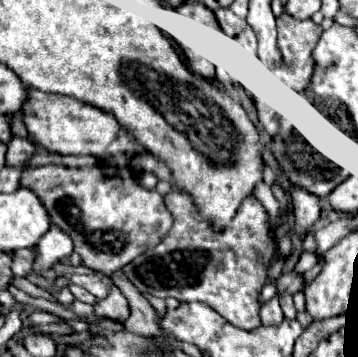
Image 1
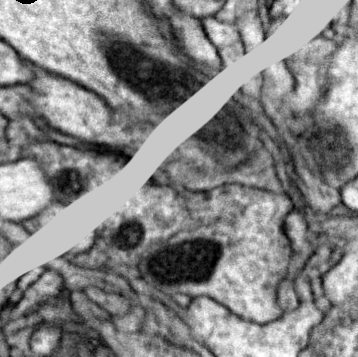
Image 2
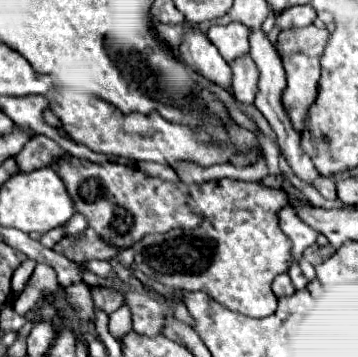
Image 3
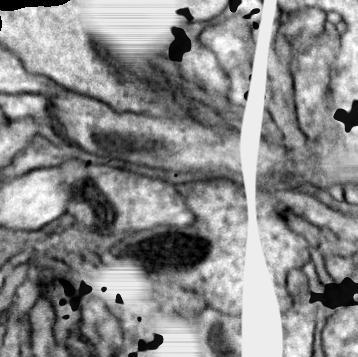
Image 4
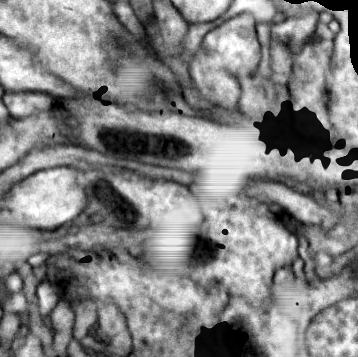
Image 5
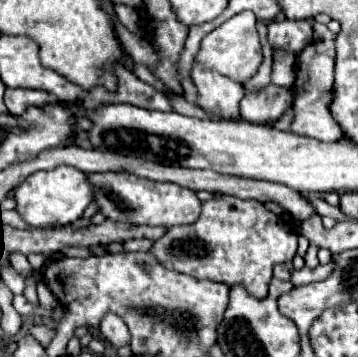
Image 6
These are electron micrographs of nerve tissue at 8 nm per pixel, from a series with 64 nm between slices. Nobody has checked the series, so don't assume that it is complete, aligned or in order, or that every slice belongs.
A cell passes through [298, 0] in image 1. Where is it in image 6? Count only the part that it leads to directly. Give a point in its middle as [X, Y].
[285, 36]

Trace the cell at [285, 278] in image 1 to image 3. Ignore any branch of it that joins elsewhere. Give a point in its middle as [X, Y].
[315, 254]

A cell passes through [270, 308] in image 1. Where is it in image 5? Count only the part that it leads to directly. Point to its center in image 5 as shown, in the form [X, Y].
[284, 277]

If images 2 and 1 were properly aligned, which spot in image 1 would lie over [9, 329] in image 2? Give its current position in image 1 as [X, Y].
[4, 332]

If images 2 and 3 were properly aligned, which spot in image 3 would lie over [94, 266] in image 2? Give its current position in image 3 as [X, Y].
[85, 258]

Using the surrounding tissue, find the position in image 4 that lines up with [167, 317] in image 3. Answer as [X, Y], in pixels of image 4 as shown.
[157, 317]

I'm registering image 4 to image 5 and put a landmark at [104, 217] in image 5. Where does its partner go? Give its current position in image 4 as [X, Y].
[87, 216]

